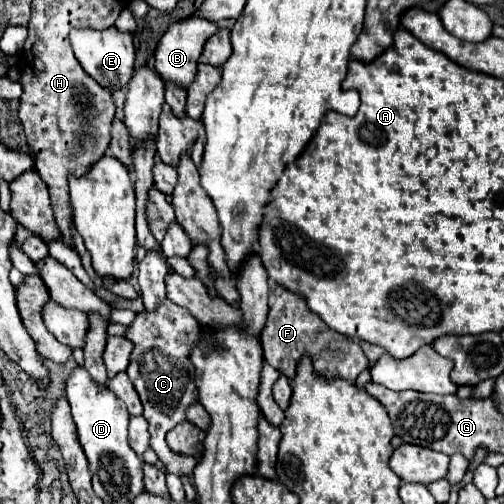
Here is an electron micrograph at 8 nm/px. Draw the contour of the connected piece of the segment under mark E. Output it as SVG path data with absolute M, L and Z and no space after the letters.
M114 26L100 30L100 32L90 30L90 28L84 28L84 30L74 28L70 32L70 44L72 44L74 54L76 54L78 62L82 64L82 68L92 78L96 78L96 82L102 88L106 88L110 92L126 88L126 84L130 82L132 72L134 72L134 40L132 40L132 34L120 32Z

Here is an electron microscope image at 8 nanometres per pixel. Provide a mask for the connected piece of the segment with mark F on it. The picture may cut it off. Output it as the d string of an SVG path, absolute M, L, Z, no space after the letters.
M272 284L272 296L274 296L274 300L270 306L268 322L260 334L260 342L262 342L266 362L270 366L274 366L280 374L292 378L298 360L304 354L310 354L312 362L314 362L314 370L318 374L326 376L328 380L340 376L348 382L356 382L356 376L368 368L368 358L362 352L360 342L330 330L322 322L322 318L308 308L304 296L290 292L280 284Z

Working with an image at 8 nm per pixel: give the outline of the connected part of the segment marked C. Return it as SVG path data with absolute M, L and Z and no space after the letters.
M164 300L154 310L144 310L136 314L134 322L128 326L124 338L128 338L134 344L134 350L130 354L130 364L126 368L128 378L132 380L140 402L144 406L144 418L148 420L148 432L150 432L150 446L156 450L158 458L164 462L168 472L174 474L192 474L196 466L194 456L174 454L168 446L164 436L174 428L176 424L186 420L186 408L192 402L198 402L198 390L194 384L194 366L188 360L188 350L192 350L194 340L198 340L200 324L192 314L176 306L170 300Z

